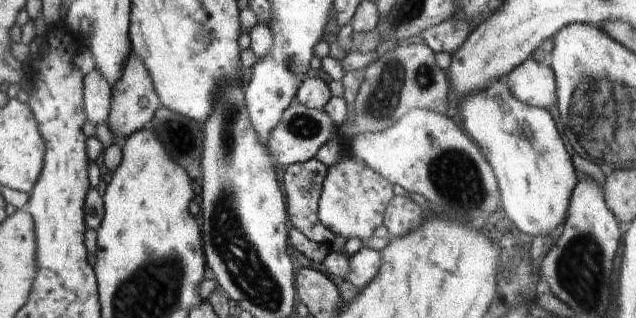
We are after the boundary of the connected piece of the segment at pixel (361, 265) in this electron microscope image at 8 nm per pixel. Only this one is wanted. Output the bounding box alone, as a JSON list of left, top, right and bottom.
[344,246,381,290]

